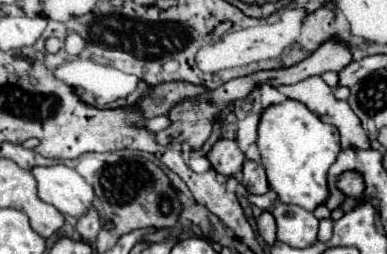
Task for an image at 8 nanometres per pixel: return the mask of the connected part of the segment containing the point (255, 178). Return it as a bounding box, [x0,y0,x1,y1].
[243,161,269,195]

